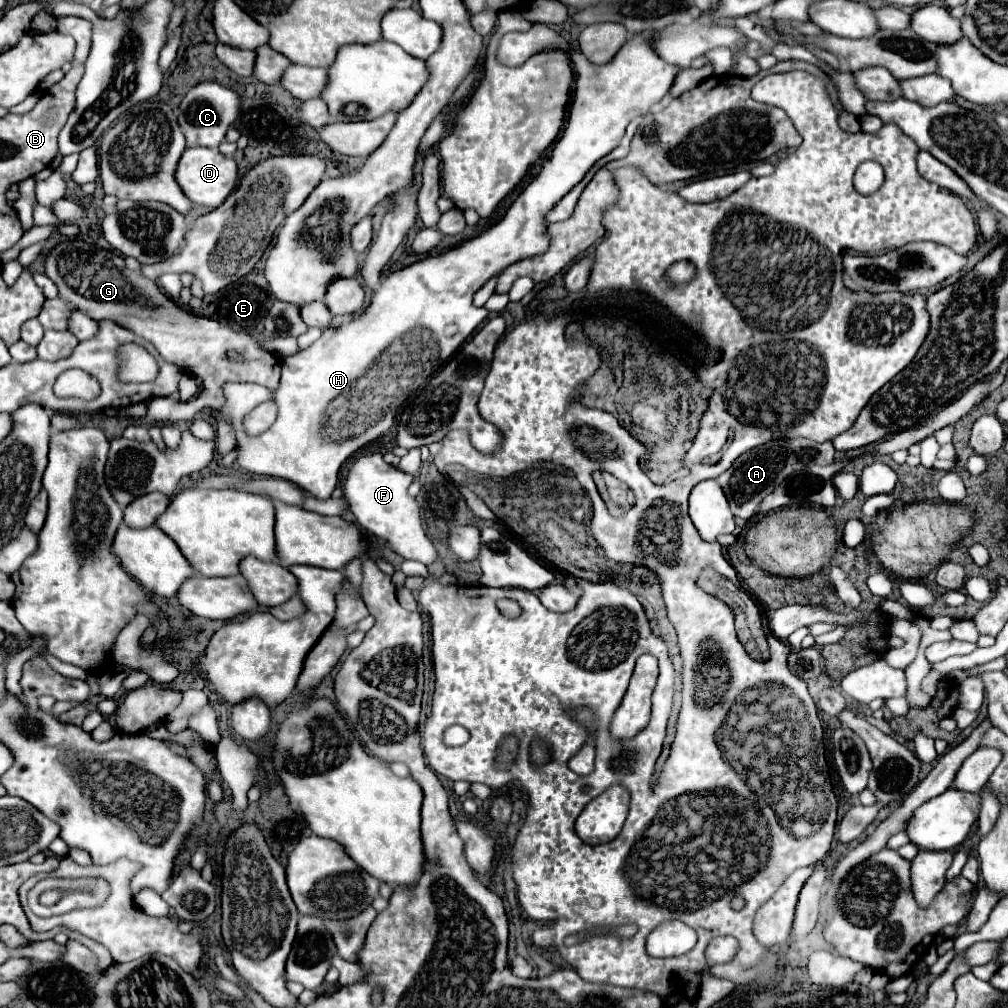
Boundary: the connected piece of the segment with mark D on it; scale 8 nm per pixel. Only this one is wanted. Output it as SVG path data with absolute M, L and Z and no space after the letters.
M194 147L194 149L184 151L182 161L178 163L176 175L178 175L178 185L182 185L182 191L186 193L186 197L190 197L192 203L216 209L236 189L238 165L236 165L234 159L222 155L220 151L206 149L206 147Z

